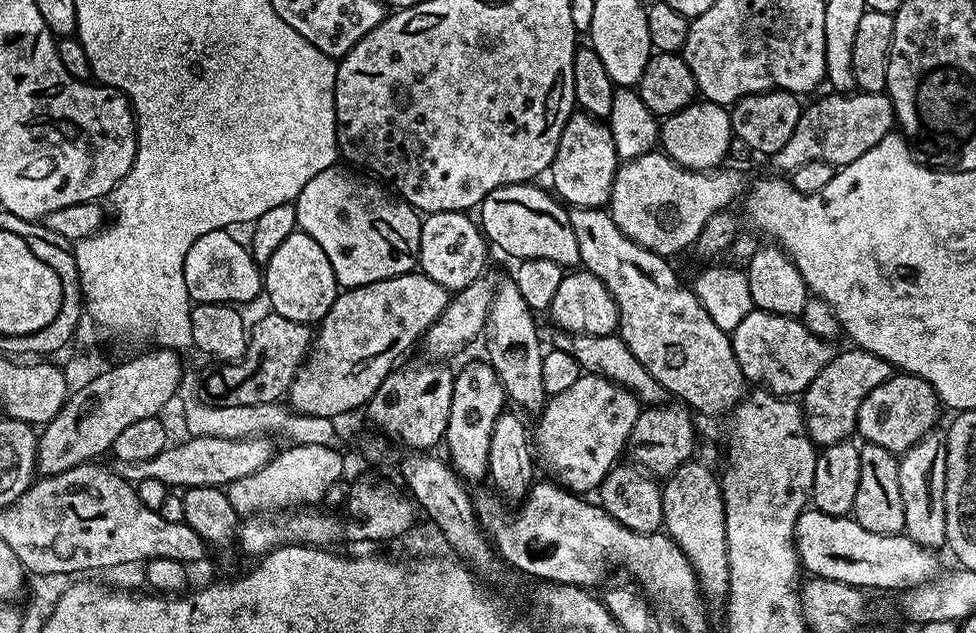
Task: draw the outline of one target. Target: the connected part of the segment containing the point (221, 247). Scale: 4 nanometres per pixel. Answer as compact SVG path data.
M231 231L202 234L190 246L183 263L183 277L189 299L196 304L243 304L263 291L263 273L254 261L249 247L236 240Z

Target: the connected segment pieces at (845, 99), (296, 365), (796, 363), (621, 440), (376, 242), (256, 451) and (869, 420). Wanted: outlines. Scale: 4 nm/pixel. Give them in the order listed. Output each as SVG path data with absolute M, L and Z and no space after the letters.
M857 91L855 94L831 95L814 101L809 108L807 105L801 111L798 126L794 126L794 134L790 138L790 142L786 142L786 146L782 146L782 150L771 153L772 168L776 171L773 173L791 174L794 170L798 170L798 166L802 166L806 162L818 162L819 160L824 160L827 164L833 166L849 164L854 162L854 158L862 158L862 154L866 154L866 150L874 150L874 146L878 146L878 142L882 142L882 138L886 138L893 131L892 102L884 92Z
M269 311L248 334L248 349L238 360L221 363L202 384L202 392L211 403L222 406L262 406L283 401L314 343L311 324L294 322Z
M753 310L742 318L730 335L734 358L738 358L738 366L742 366L745 381L785 398L796 398L805 392L810 382L826 370L834 355L833 345L810 334L795 316Z
M581 374L574 386L562 390L562 394L548 396L544 408L538 414L540 420L534 424L534 452L540 460L553 472L551 475L569 492L592 494L599 489L601 482L611 468L616 467L620 456L629 447L634 422L638 422L642 405L633 392L627 392L622 386L610 382L601 376Z
M333 166L322 170L322 174L314 174L314 178L310 178L310 182L306 182L306 186L302 186L300 193L294 197L297 229L314 238L318 246L322 246L326 258L330 258L336 283L344 290L413 271L417 267L420 254L421 213L412 205L405 204L399 196L381 186L375 179L360 176L343 172L340 166Z
M193 436L184 438L181 444L175 444L164 448L162 454L146 462L120 464L119 476L129 482L158 478L158 482L168 485L172 490L185 490L192 487L219 488L229 486L235 480L246 478L247 475L262 470L274 455L273 441L266 436L247 436L241 440Z
M894 374L882 382L868 397L856 415L856 432L864 435L869 444L877 444L886 450L903 454L920 441L926 433L933 431L940 420L942 405L934 386L917 376Z

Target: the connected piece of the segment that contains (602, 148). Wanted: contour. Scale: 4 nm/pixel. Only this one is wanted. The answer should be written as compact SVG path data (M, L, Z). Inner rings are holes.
M573 111L566 122L566 130L562 130L550 169L555 195L572 208L604 208L612 193L617 167L614 138L607 123L589 116L587 112Z

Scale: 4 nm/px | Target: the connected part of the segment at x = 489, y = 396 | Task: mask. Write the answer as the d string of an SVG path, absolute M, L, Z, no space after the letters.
M487 362L468 364L455 373L453 397L450 400L449 422L443 443L448 444L447 459L457 476L469 481L488 476L488 455L494 422L506 410L504 387L495 370Z

